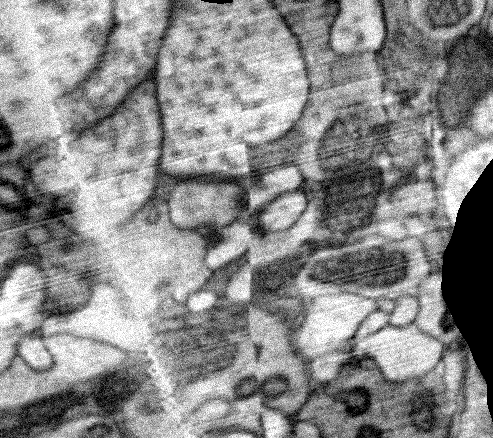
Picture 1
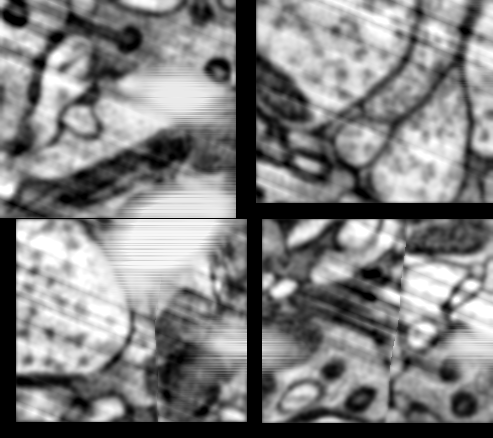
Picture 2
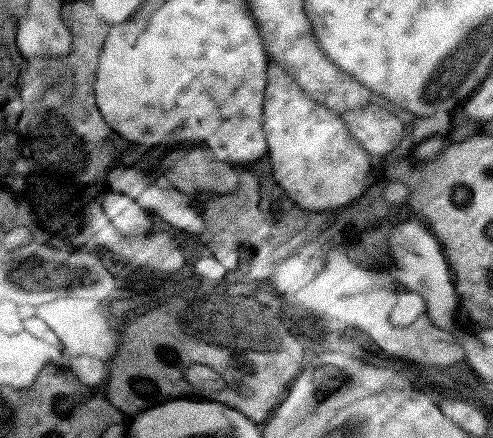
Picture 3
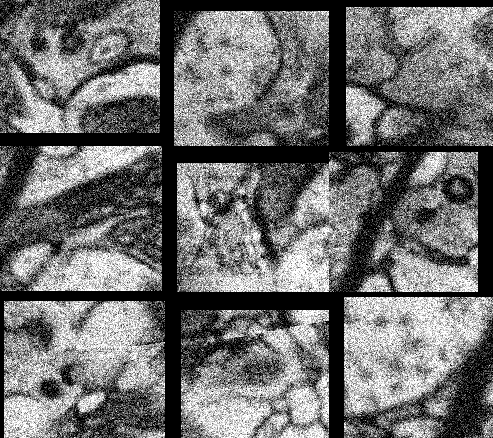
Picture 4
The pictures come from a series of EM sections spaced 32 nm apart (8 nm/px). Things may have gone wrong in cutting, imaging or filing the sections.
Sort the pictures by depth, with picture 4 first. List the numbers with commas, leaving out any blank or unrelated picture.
4, 2, 3, 1

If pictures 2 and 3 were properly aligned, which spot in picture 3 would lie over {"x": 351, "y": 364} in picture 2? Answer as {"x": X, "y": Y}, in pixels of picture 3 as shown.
{"x": 150, "y": 352}

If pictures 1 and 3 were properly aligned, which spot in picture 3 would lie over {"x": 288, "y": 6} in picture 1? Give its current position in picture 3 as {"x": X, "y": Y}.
{"x": 131, "y": 30}

